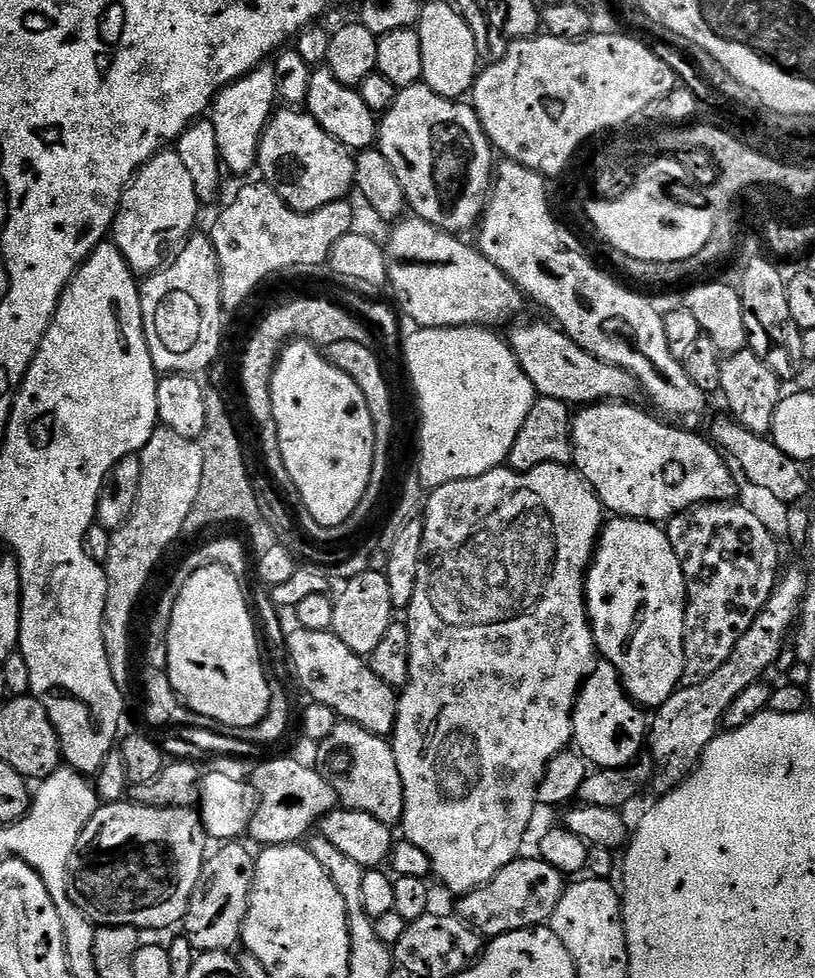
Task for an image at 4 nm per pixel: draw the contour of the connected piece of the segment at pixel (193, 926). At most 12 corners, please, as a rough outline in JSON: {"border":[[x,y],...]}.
{"border":[[224,842],[204,861],[183,935],[197,953],[241,943],[257,853]]}

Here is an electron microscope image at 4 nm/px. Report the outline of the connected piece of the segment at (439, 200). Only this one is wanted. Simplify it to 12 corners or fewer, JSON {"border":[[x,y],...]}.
{"border":[[401,88],[378,147],[407,207],[484,219],[494,149],[471,103]]}

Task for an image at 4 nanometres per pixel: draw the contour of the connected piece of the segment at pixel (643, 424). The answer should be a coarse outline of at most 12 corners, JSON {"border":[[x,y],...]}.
{"border":[[632,402],[572,421],[572,464],[609,513],[667,522],[728,502],[711,439]]}

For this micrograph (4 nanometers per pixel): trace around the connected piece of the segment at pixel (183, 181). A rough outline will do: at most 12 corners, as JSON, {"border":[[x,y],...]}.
{"border":[[175,150],[124,189],[110,233],[137,277],[193,235],[202,201]]}

